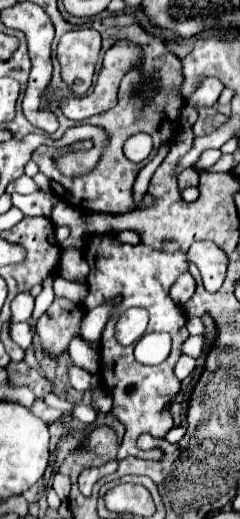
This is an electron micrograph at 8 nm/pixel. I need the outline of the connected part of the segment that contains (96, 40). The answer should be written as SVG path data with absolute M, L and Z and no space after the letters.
M79 29L61 37L57 59L63 69L63 81L75 95L85 95L91 87L99 51L101 35L95 29Z

